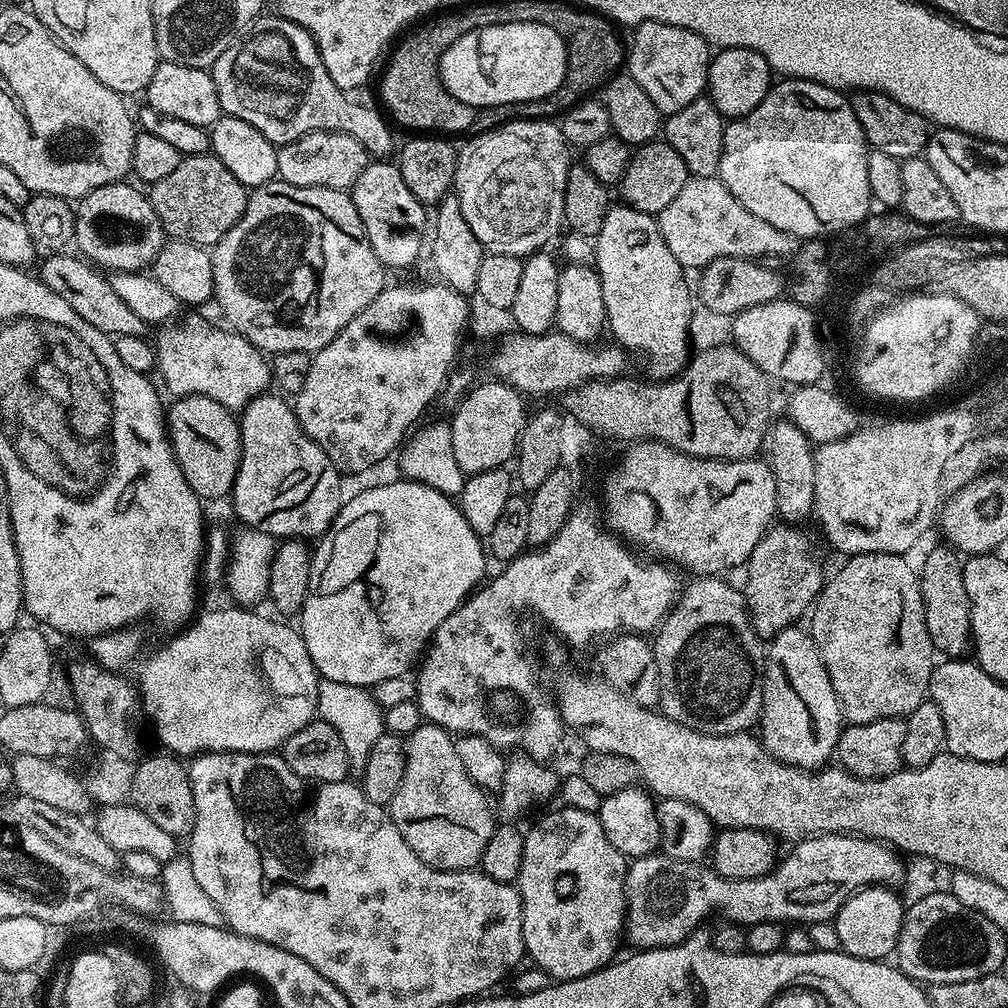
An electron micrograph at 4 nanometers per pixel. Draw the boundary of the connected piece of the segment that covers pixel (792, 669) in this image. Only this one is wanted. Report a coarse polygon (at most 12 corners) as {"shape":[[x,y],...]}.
{"shape":[[811,635],[771,637],[758,739],[783,764],[819,770],[842,731]]}

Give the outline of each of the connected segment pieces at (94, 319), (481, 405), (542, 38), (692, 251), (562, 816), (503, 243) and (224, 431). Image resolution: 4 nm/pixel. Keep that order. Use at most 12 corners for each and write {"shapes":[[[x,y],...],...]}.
{"shapes":[[[76,254],[45,255],[38,279],[113,338],[146,326]],[[501,380],[473,387],[450,418],[468,476],[504,468],[525,397]],[[534,22],[470,30],[439,78],[475,110],[555,96],[568,41]],[[716,176],[659,212],[685,270],[723,256],[791,258],[797,237],[750,214]],[[597,813],[524,832],[527,959],[553,981],[617,959],[626,857]],[[518,119],[457,151],[453,191],[489,254],[563,227],[571,147]],[[205,396],[166,408],[168,441],[201,501],[231,493],[240,422]]]}

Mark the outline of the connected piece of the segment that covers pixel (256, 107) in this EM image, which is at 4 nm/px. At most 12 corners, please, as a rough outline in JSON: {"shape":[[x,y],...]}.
{"shape":[[261,15],[210,71],[221,113],[271,144],[345,132],[393,155],[310,33]]}

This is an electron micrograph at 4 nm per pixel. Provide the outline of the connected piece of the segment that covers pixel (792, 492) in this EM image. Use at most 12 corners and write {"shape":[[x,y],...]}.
{"shape":[[787,418],[773,423],[766,459],[776,516],[799,525],[815,506],[811,440]]}

